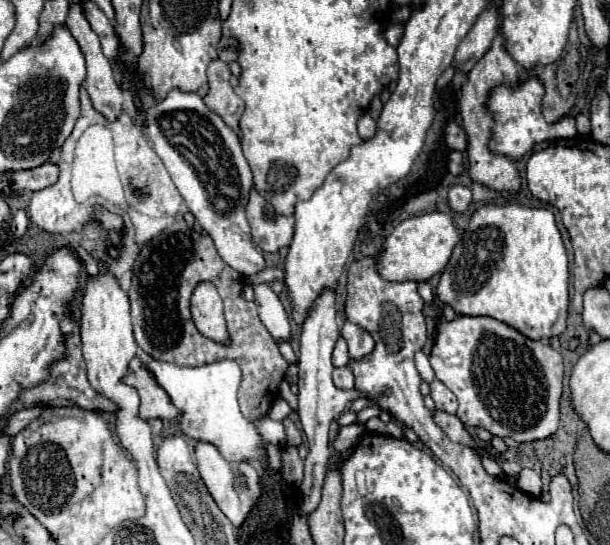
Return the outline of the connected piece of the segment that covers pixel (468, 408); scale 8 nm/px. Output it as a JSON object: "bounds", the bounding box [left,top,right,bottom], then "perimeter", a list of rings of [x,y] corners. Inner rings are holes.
{"bounds":[430,308,562,443],"perimeter":[[[435,308],[437,316],[437,337],[430,363],[436,379],[442,381],[458,399],[458,419],[466,427],[484,427],[496,437],[512,437],[518,443],[536,441],[550,437],[558,429],[558,405],[562,397],[562,357],[556,353],[548,341],[532,341],[520,335],[516,329],[508,327],[490,317],[456,317],[446,323],[442,308]]]}

